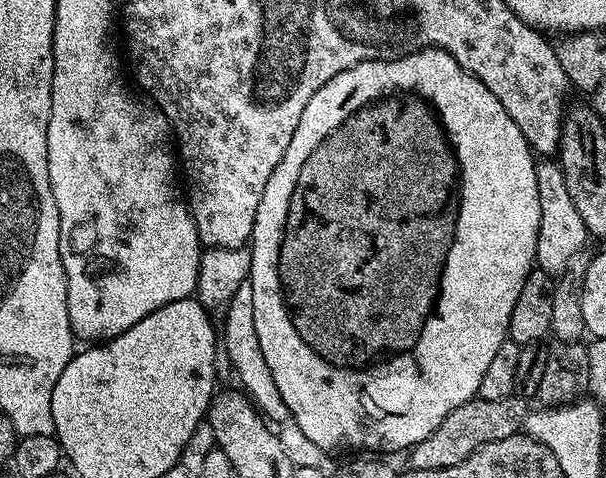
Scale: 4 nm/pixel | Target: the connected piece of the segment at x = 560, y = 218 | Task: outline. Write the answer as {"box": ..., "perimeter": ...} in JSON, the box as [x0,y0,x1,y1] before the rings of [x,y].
{"box":[536,161,587,277],"perimeter":[[[553,161],[537,163],[537,184],[539,185],[539,237],[537,238],[536,266],[551,276],[560,277],[570,270],[569,262],[585,247],[587,232],[571,193],[567,193],[565,178],[560,166]]]}

